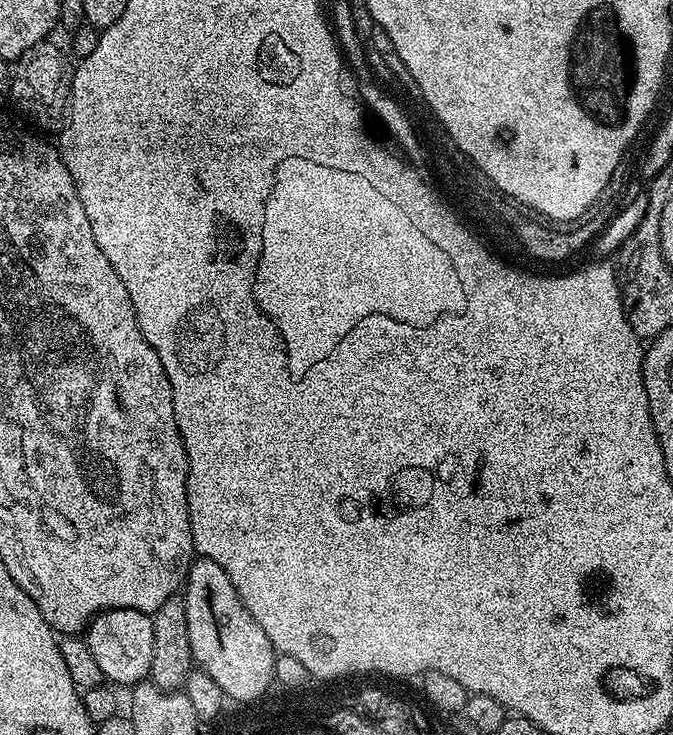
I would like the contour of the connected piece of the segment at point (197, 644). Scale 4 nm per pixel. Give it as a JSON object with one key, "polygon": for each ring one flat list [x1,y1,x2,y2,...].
{"polygon":[[203,558,193,559,188,567,188,578,182,589,186,606,186,630,190,630,190,650,195,667,210,674,223,692,245,696,250,702,263,697,274,681,276,657,266,630,254,622,250,610,238,598,234,582,226,578,226,570,218,562]]}

